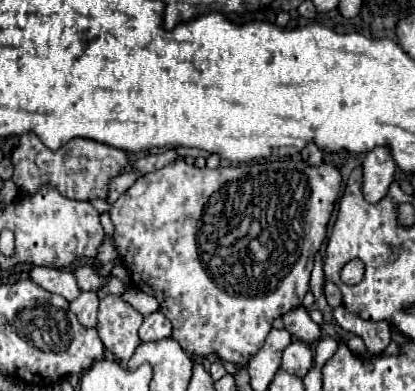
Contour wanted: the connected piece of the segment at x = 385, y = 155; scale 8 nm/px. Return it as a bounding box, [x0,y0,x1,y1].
[363,147,395,203]

